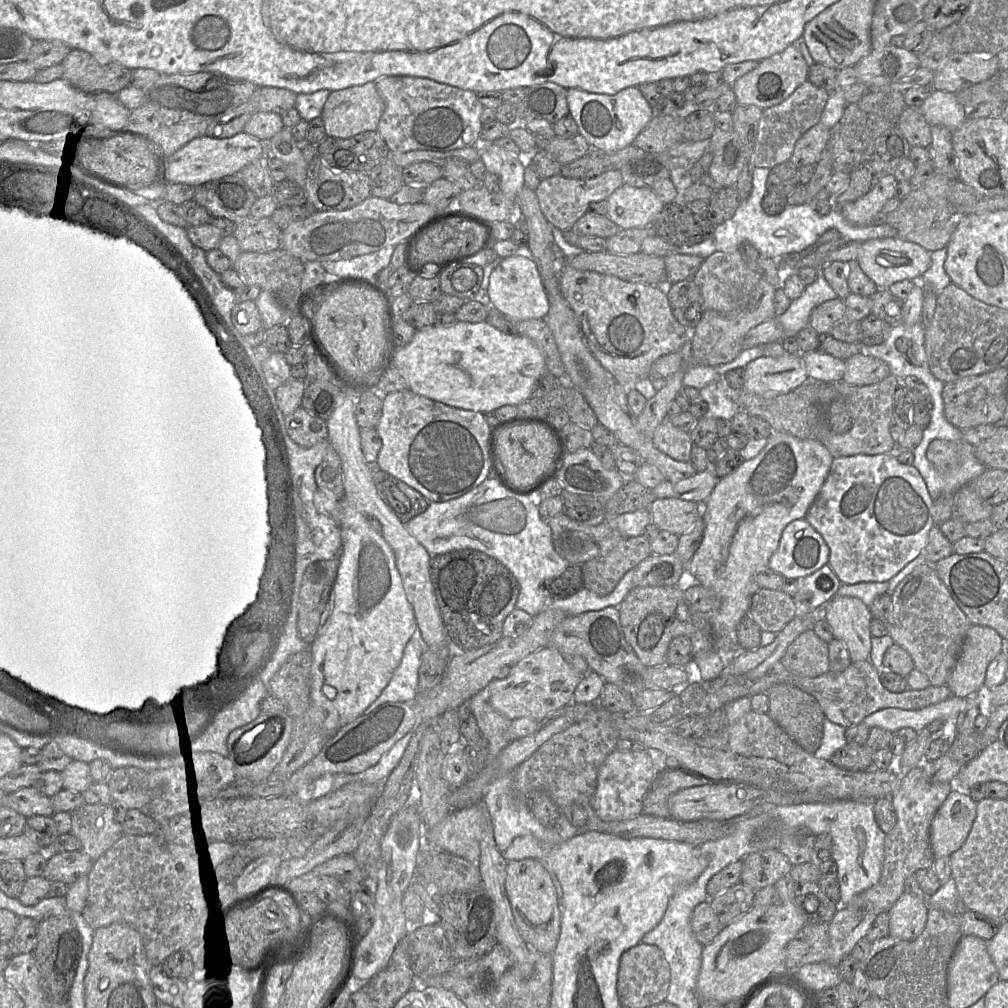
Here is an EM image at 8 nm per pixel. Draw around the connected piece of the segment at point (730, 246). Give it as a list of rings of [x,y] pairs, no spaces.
[[[755,167],[753,169],[753,186],[750,196],[741,201],[735,215],[716,227],[713,234],[704,242],[691,246],[679,247],[671,254],[697,255],[703,259],[718,251],[736,251],[744,241],[752,243],[760,252],[761,257],[779,260],[785,256],[799,253],[812,246],[827,231],[836,229],[845,243],[863,243],[870,239],[897,237],[898,231],[887,223],[881,225],[856,225],[848,221],[840,209],[834,209],[826,215],[818,214],[810,203],[788,205],[776,217],[766,215],[761,207],[761,198],[766,194],[766,181],[770,169]]]

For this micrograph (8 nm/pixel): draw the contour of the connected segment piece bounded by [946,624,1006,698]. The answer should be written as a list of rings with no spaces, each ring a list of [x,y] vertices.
[[[971,625],[961,655],[946,686],[952,695],[966,698],[981,693],[989,664],[1006,648],[1006,641],[993,628]]]

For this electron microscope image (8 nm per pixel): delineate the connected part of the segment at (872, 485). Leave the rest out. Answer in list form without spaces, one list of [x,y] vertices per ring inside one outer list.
[[[893,453],[834,458],[829,474],[806,515],[806,520],[827,543],[829,565],[844,584],[889,582],[924,552],[933,519],[934,501],[923,477],[914,465],[901,463]]]

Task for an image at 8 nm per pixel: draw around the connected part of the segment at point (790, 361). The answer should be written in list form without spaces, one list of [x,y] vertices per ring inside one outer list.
[[[802,354],[762,356],[749,362],[744,368],[741,389],[770,398],[789,393],[808,379]]]

